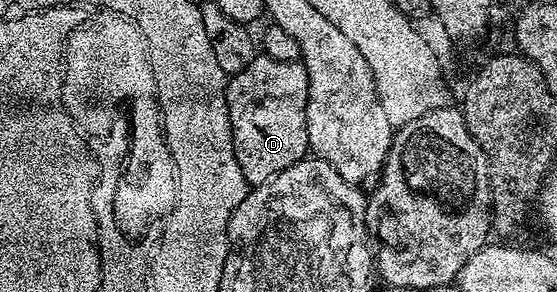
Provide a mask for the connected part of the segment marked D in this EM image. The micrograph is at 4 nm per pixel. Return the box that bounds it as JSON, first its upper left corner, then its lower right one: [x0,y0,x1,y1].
[227,52,309,187]

